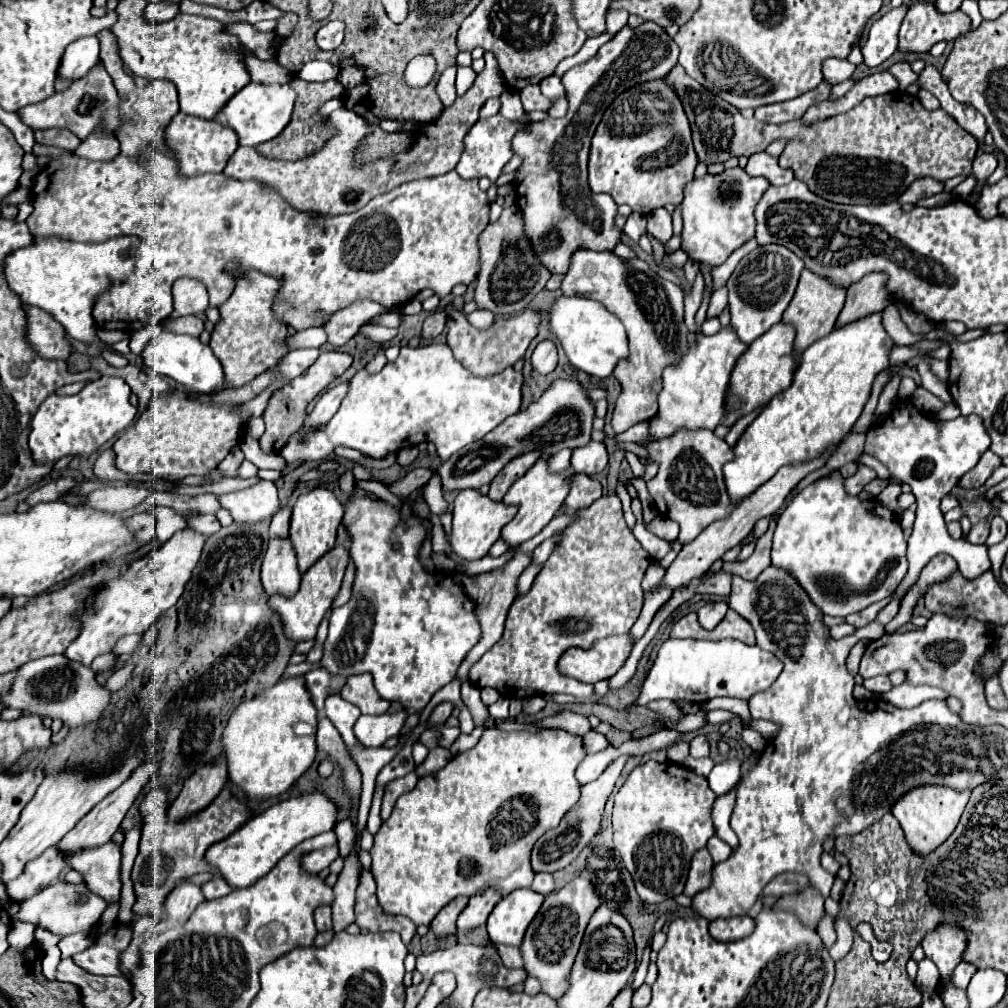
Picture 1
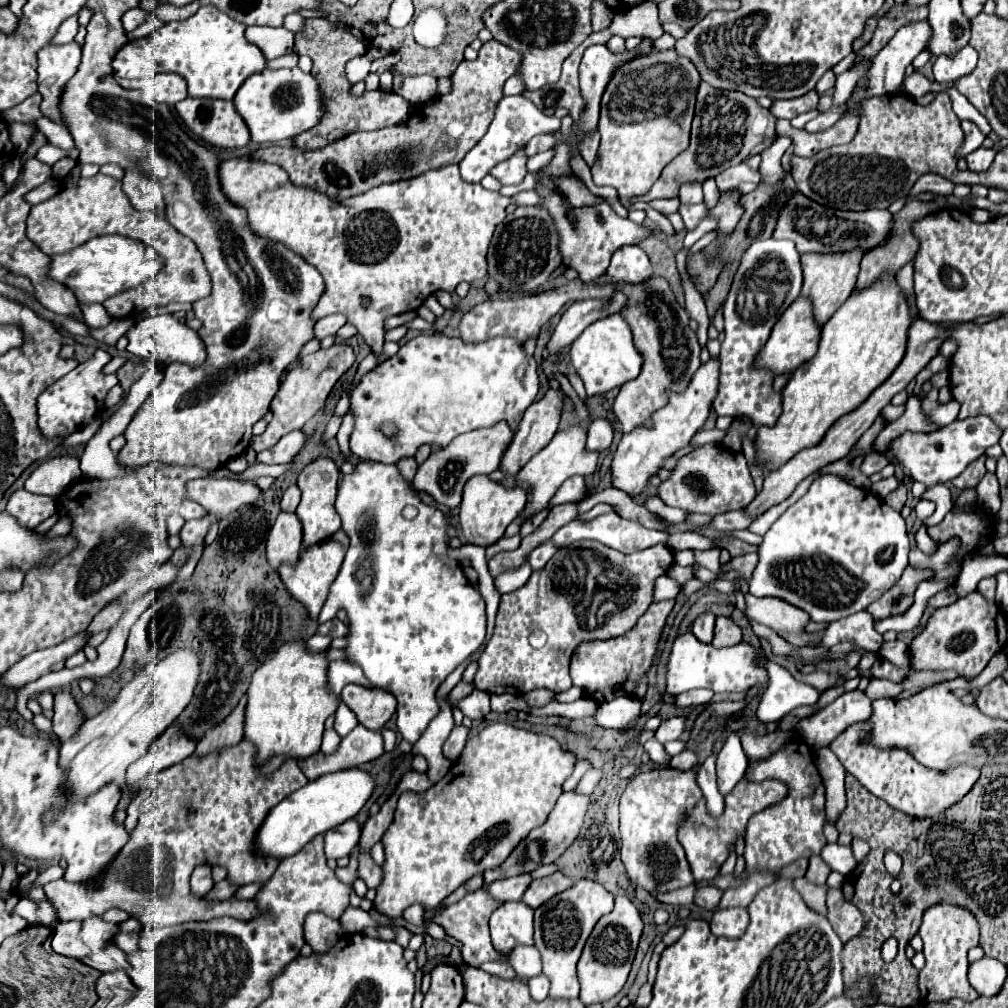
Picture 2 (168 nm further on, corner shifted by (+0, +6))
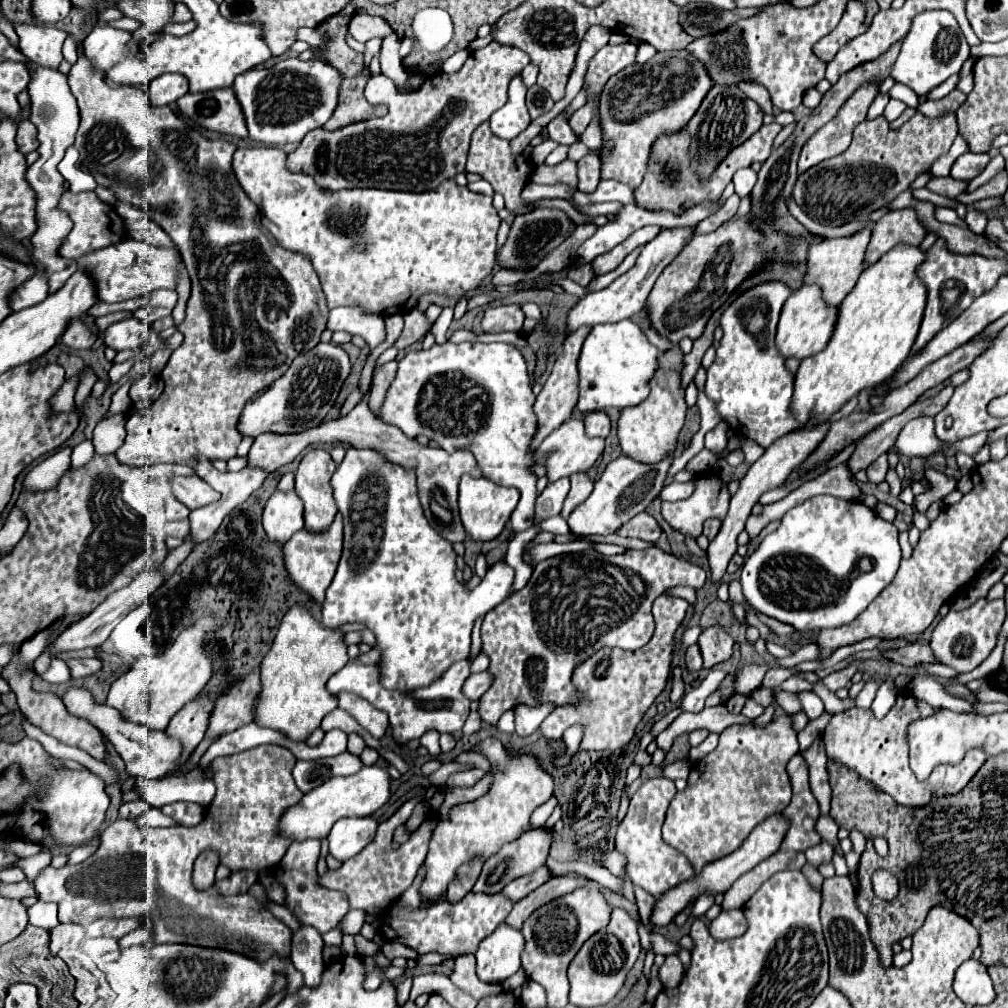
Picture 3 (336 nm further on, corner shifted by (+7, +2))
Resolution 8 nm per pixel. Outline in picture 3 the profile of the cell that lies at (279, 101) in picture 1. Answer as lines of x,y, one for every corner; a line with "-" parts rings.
297,57
281,59
269,69
253,69
237,75
233,91
241,103
247,121
249,139
263,145
299,143
309,131
329,121
337,107
341,73
325,61
299,61

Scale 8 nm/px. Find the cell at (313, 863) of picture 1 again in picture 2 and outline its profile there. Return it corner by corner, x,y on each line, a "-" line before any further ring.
354,819
344,821
338,827
334,827
332,831
328,831
324,835
326,857
332,857
332,859
348,857
360,839
360,833
362,833
362,823
358,823

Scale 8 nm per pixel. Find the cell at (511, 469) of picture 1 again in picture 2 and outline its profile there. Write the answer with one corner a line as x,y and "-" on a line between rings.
550,389
540,401
532,403
520,423
512,445
508,447
500,469
506,475
516,475
532,455
548,445
548,439
558,431
566,393
562,389

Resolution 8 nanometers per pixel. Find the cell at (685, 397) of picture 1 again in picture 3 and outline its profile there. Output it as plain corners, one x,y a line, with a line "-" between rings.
673,453
661,459
659,463
641,463
631,459
629,455
619,455
615,461
611,461
599,481
595,481
593,493
573,509
567,523
575,535
611,535
615,533
623,523
627,523
637,513
645,511
645,507
659,495
663,481
667,477
667,471
671,467

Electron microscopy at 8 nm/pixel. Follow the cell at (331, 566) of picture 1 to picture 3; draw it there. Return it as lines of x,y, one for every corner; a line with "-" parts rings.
337,515
333,525
325,533
313,535
303,529
297,531
297,535
293,535
293,539
289,539
289,543
283,545
283,561
291,581
299,589
303,589
315,603
323,603
325,599
325,589
329,587
341,557
341,543
343,543
343,523
341,523
341,515

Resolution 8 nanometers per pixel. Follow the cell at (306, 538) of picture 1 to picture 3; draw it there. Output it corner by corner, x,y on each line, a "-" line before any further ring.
315,449
301,459
295,473
295,491
305,507
305,529
311,533
325,533
335,519
337,507
329,485
333,471
331,455

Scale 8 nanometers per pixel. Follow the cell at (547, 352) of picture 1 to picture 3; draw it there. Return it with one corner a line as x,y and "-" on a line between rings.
685,227
685,229
665,229
661,231
653,241
649,241
645,245
645,249
641,251
637,263
621,277
617,277
609,287
589,293
587,297
579,299
567,313
567,333
577,331
579,327
587,325
587,327
595,327
599,323
617,323
623,319
633,317
635,313
639,313
643,309
643,303
653,287
653,283
657,281
659,273
675,259
675,255
685,247
685,241
689,241
693,235
693,229

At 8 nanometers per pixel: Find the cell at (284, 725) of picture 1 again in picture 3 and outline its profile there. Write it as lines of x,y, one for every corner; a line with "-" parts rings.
291,607
281,621
269,653
261,661
261,693
255,699
253,723
275,729
291,741
307,741
321,725
321,719
337,707
337,697
325,689
325,683
347,661
341,633
323,627
305,607

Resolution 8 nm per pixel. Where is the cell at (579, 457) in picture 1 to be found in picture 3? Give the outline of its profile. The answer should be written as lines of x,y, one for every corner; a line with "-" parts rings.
595,411
595,413
589,413
585,417
585,435
605,439
609,435
609,429
611,429
609,417
603,411

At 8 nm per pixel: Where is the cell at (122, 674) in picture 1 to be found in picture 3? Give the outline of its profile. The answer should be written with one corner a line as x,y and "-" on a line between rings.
71,687
61,699
63,699
65,707
69,709
69,713
89,719
101,733
105,733
109,737
109,741
115,745
117,753
123,757
129,775
143,777
143,779
161,779
163,775
173,773
181,767
181,765
177,765
177,759
181,753
181,743
177,739
169,739
163,731
151,731
143,725
125,721
115,709
111,709
107,705
97,705
87,689

